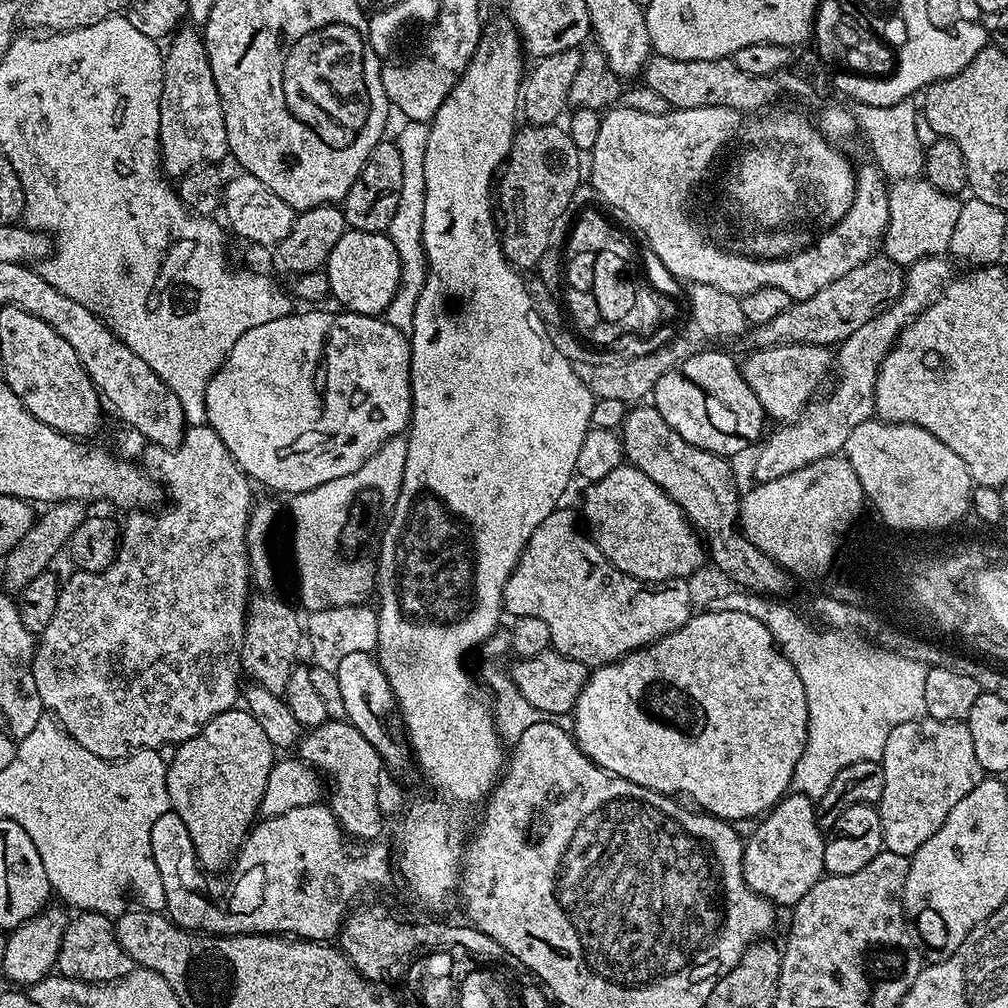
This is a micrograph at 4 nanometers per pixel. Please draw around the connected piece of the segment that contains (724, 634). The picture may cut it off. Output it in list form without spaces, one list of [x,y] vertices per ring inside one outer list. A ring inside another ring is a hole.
[[[697,611],[678,630],[666,634],[660,640],[649,644],[647,648],[630,652],[613,664],[593,667],[588,673],[588,681],[582,686],[582,694],[578,694],[578,702],[574,709],[575,716],[576,721],[570,724],[570,728],[574,733],[576,745],[598,767],[655,792],[679,794],[681,797],[689,796],[690,799],[697,800],[701,804],[697,805],[707,815],[729,822],[748,820],[756,815],[759,817],[775,808],[784,799],[792,783],[794,766],[798,766],[798,758],[802,758],[802,750],[808,737],[808,707],[802,678],[798,678],[794,666],[784,657],[770,630],[766,630],[766,626],[758,622],[758,618],[741,612]]]

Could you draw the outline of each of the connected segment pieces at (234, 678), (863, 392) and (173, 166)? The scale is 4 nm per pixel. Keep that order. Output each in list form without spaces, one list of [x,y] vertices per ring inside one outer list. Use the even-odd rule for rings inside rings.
[[[207,424],[189,427],[185,431],[184,440],[176,448],[152,446],[147,450],[149,452],[145,454],[143,463],[147,471],[151,472],[161,485],[166,486],[170,503],[163,510],[133,511],[129,515],[132,517],[126,522],[123,521],[116,560],[108,568],[108,576],[112,576],[112,584],[116,584],[116,596],[60,596],[58,606],[54,610],[54,618],[50,618],[50,626],[46,626],[46,630],[39,633],[36,657],[32,663],[34,682],[38,686],[39,698],[45,709],[55,717],[69,736],[86,746],[90,754],[98,754],[98,758],[103,760],[123,760],[125,756],[131,756],[141,748],[160,750],[163,749],[163,744],[182,745],[197,736],[218,714],[237,707],[238,697],[242,692],[242,684],[239,684],[239,680],[242,680],[240,651],[244,645],[244,626],[250,599],[248,516],[254,503],[253,485],[230,454],[230,450],[226,450],[222,438],[218,438],[215,430]]]
[[[938,255],[923,257],[909,264],[901,296],[885,312],[878,314],[878,318],[870,318],[866,326],[854,330],[850,338],[838,345],[834,352],[834,374],[836,372],[840,379],[840,385],[825,400],[817,399],[809,404],[798,419],[777,427],[780,429],[763,441],[764,449],[756,456],[757,481],[770,482],[802,466],[837,455],[843,449],[846,438],[850,438],[850,430],[873,419],[876,411],[876,371],[904,327],[920,312],[925,312],[929,304],[941,295],[948,281],[953,279],[954,271],[947,262],[943,255]]]
[[[184,26],[171,37],[168,46],[160,99],[160,162],[165,177],[179,178],[202,164],[220,162],[229,150],[222,102],[204,51],[203,35],[195,27]]]

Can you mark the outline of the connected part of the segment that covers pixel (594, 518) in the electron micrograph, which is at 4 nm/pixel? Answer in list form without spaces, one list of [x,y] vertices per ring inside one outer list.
[[[625,462],[619,468],[610,470],[606,478],[591,481],[585,488],[588,489],[584,492],[582,520],[586,525],[587,535],[592,537],[598,550],[602,550],[604,557],[618,570],[639,580],[657,582],[692,578],[692,575],[699,570],[700,552],[702,556],[701,537],[694,531],[683,510],[655,482],[646,478],[642,470],[633,468],[631,464]]]

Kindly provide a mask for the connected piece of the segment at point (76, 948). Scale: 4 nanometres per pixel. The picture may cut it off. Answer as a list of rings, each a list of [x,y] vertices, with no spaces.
[[[80,912],[67,921],[61,940],[59,975],[68,976],[72,980],[84,980],[87,984],[106,984],[123,980],[130,975],[133,967],[131,958],[126,950],[122,950],[116,937],[113,917],[103,916],[100,912]]]

